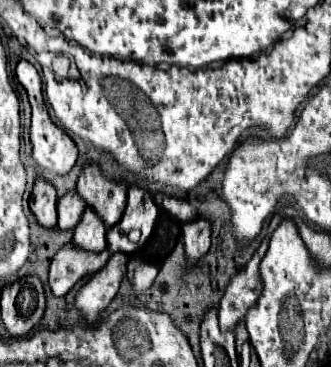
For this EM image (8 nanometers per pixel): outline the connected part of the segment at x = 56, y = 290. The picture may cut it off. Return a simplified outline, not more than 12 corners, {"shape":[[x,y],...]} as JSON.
{"shape":[[72,243],[56,253],[48,275],[64,297],[86,273],[102,269],[108,249],[86,253]]}

